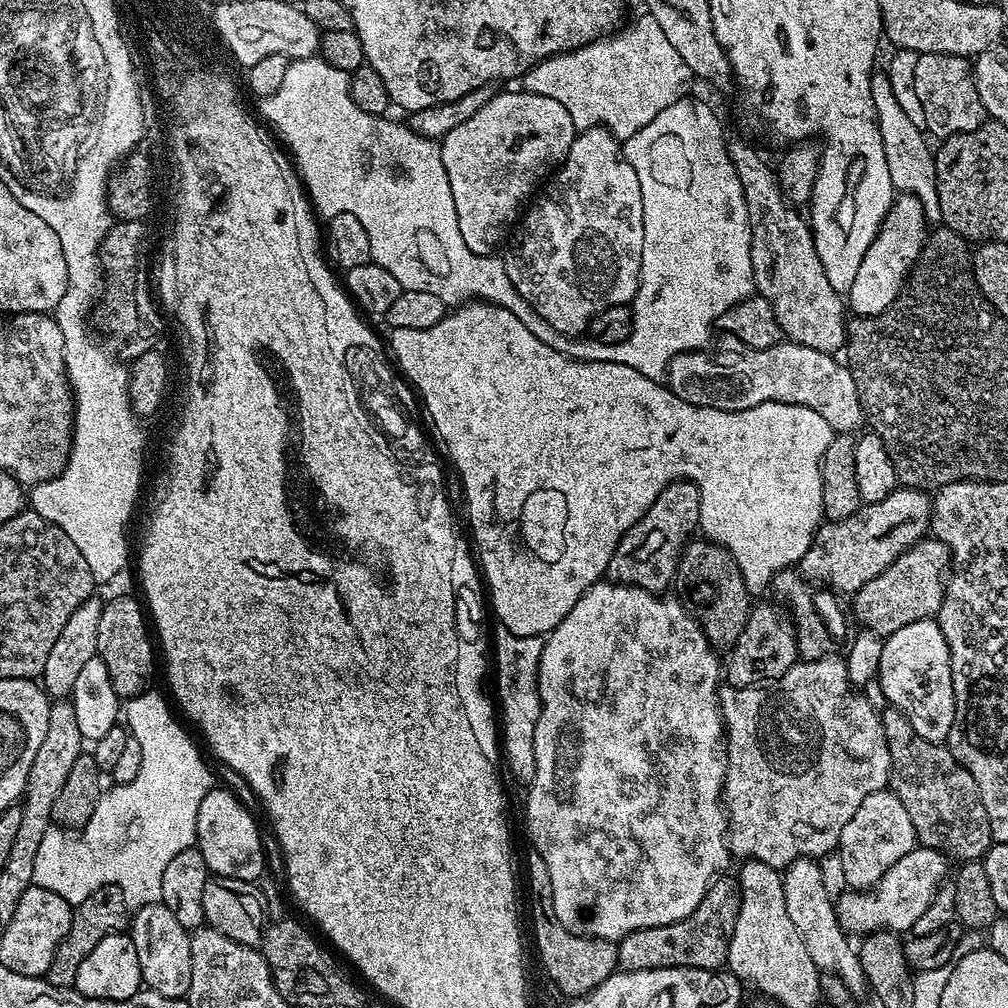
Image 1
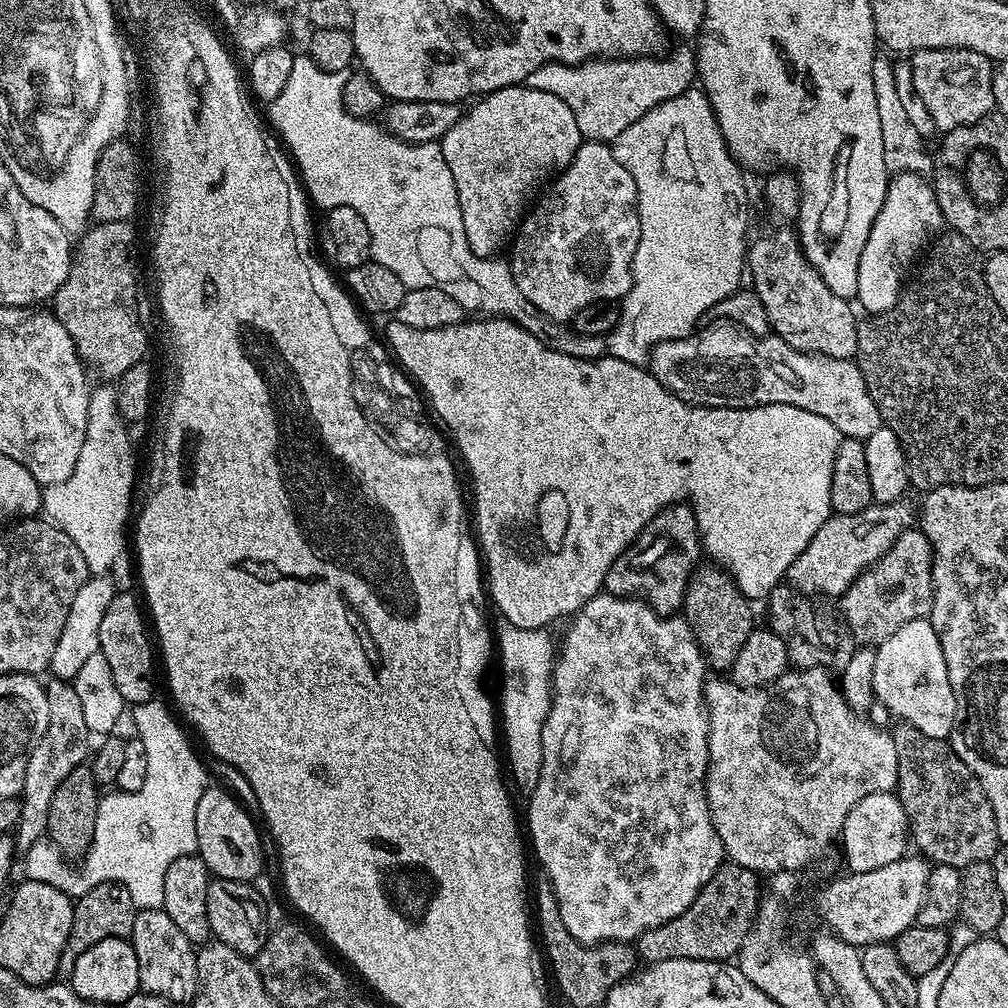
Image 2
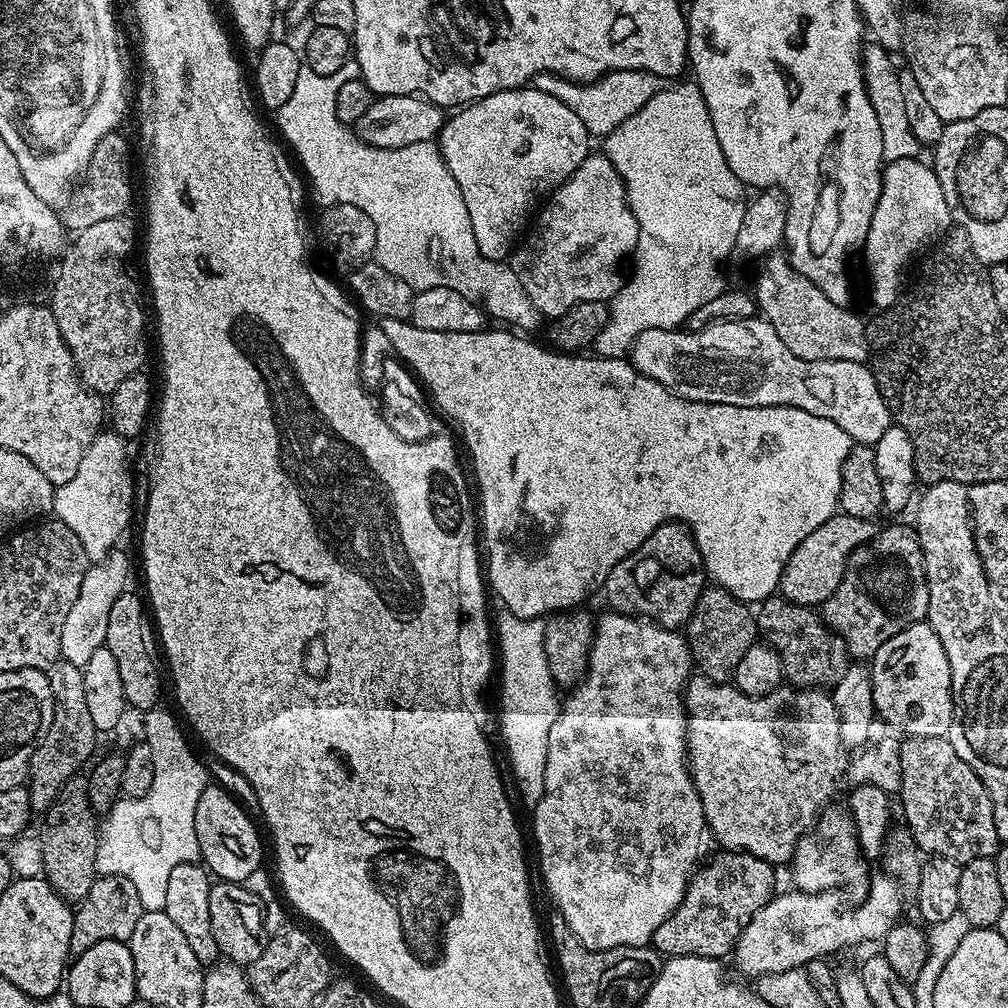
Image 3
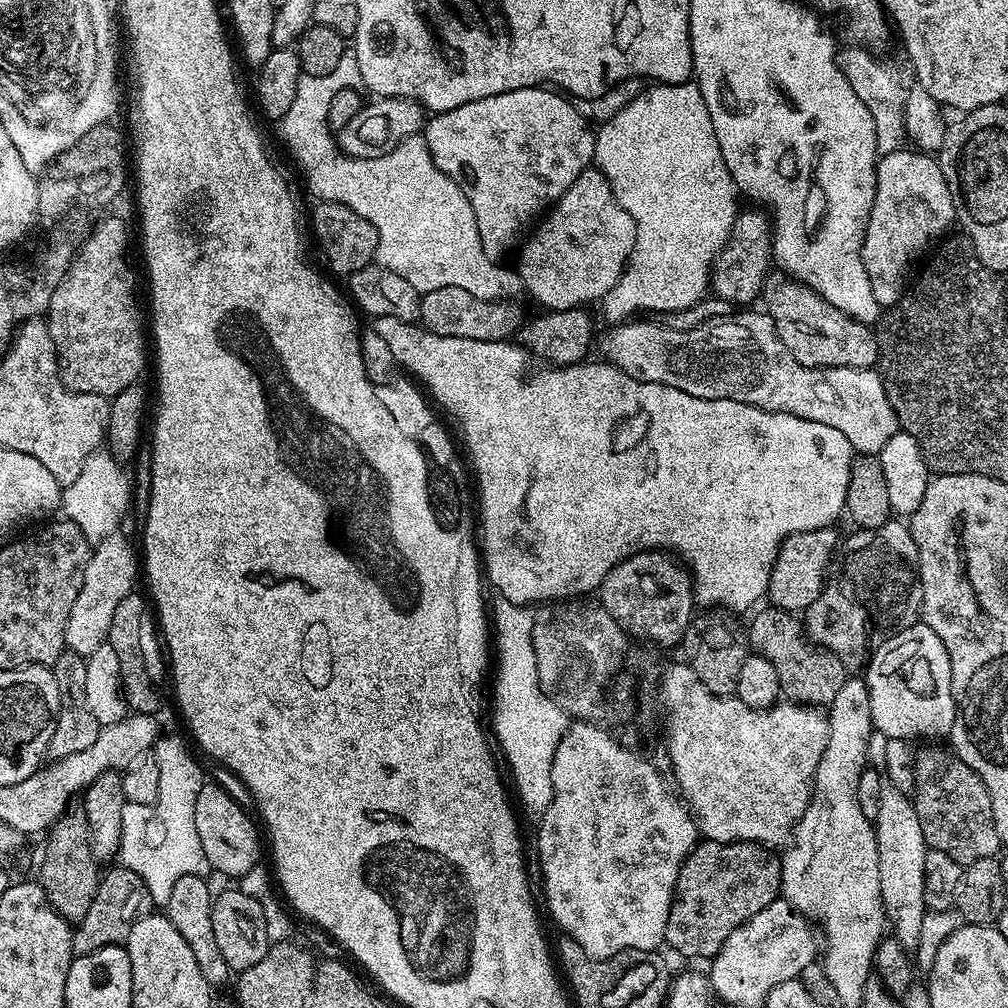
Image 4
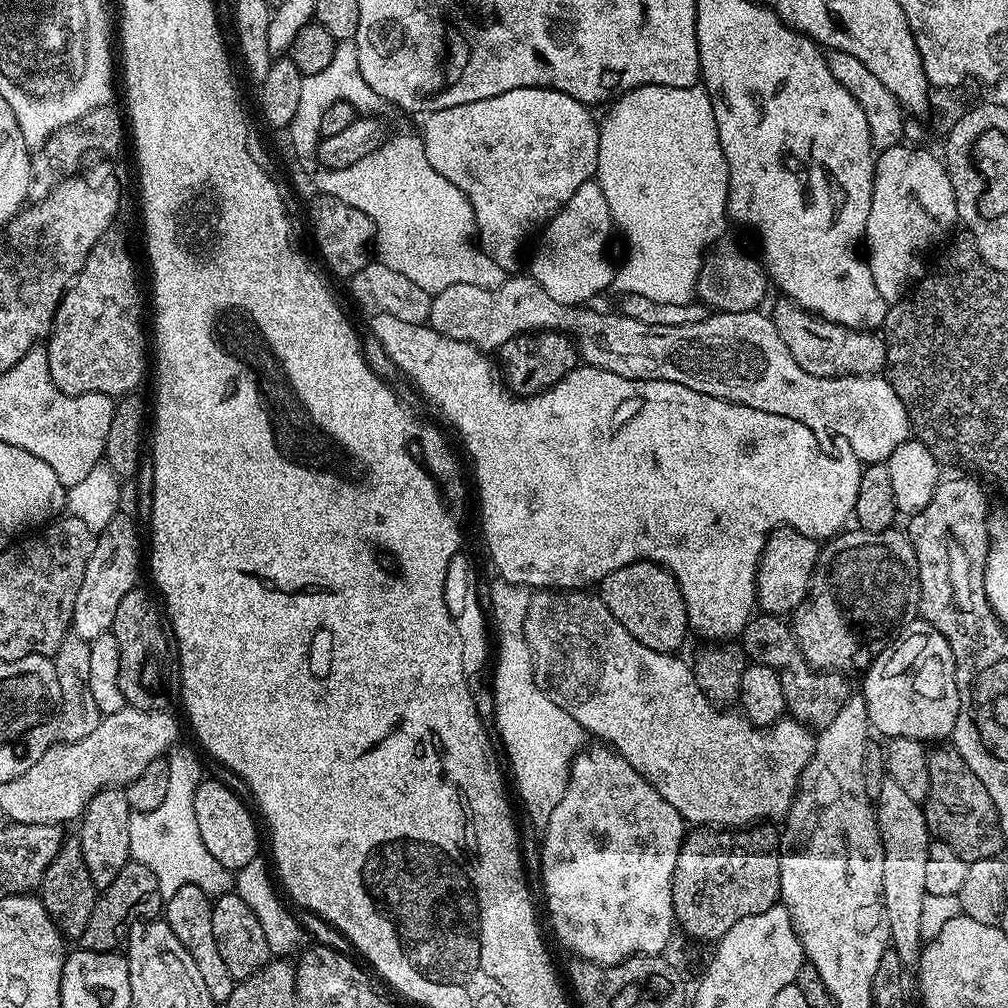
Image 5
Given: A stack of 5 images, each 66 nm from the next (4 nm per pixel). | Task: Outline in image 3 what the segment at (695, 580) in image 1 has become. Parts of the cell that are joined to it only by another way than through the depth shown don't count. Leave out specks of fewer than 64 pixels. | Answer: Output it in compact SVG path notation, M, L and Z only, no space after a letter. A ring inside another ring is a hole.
M705 587L687 622L686 639L688 651L703 675L717 682L731 681L738 670L738 662L742 662L742 654L758 640L753 609L725 588Z

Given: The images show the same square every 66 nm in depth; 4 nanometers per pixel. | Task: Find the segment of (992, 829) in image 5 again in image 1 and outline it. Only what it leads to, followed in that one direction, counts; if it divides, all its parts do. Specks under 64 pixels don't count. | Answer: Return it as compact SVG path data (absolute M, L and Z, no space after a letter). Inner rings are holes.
M886 707L880 712L880 721L886 734L886 746L890 750L890 790L898 802L906 806L906 814L910 814L910 822L914 822L917 841L923 847L938 850L956 862L979 861L994 841L990 834L990 818L986 814L986 806L982 806L982 794L978 794L978 782L974 782L970 770L956 761L954 754L943 743L922 738L922 734L910 726L910 718L906 718L902 710Z

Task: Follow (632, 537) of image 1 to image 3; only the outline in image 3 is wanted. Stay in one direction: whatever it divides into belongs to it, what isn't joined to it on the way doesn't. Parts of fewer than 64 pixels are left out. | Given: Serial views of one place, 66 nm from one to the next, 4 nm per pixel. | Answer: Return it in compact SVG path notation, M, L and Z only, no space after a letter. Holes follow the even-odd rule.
M679 522L663 524L638 546L606 578L603 591L608 592L609 609L625 616L653 620L664 628L680 630L692 617L700 593L706 587L704 559L688 525Z

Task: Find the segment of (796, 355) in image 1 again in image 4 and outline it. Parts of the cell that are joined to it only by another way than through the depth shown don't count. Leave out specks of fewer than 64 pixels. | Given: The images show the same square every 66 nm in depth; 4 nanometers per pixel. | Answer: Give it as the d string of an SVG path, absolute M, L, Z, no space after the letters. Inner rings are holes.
M754 310L737 311L734 318L712 319L698 326L698 330L670 330L667 323L655 324L652 318L636 318L607 329L609 332L604 336L603 359L630 374L630 378L686 390L686 394L694 394L694 398L746 402L767 412L794 414L803 420L822 422L822 426L834 426L834 430L846 434L857 453L880 453L882 446L886 446L886 442L890 442L892 435L897 432L898 425L890 398L886 398L884 384L880 381L879 371L870 368L802 366L802 362L798 362L778 338L767 311L750 311Z

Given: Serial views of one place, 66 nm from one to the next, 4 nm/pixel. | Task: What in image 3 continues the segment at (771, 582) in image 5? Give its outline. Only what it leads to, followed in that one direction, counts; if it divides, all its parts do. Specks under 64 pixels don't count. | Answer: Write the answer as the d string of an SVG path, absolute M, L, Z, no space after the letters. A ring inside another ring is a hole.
M843 514L834 515L826 522L822 522L822 526L806 534L806 538L798 542L794 554L790 554L790 562L786 562L782 570L779 595L807 608L824 605L830 598L830 594L838 590L838 582L842 582L844 572L848 568L848 559L863 544L872 543L877 531L877 525L873 521L850 518Z

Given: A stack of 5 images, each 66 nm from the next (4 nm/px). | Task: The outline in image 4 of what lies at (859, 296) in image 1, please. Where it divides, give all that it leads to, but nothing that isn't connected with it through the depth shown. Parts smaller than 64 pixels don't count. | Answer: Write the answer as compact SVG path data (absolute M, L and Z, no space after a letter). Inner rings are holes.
M905 146L894 154L886 154L877 159L874 206L870 210L868 229L864 235L860 257L866 270L866 278L870 278L870 290L874 290L874 298L878 298L881 309L887 310L900 301L900 297L906 291L904 271L911 266L912 259L923 248L931 249L949 231L947 228L954 224L955 220L956 207L952 201L950 186L942 174L940 161L935 155Z

